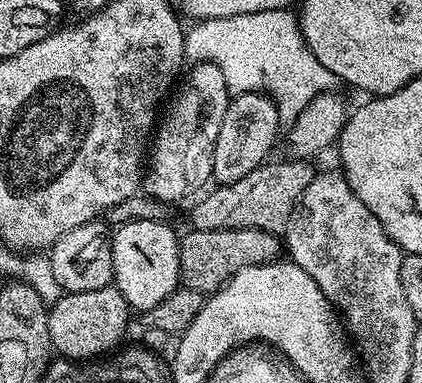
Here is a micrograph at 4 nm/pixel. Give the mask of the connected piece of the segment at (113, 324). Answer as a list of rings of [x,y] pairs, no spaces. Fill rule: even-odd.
[[[114,285],[93,289],[89,293],[63,293],[55,303],[50,304],[47,313],[52,348],[62,358],[76,361],[106,356],[124,342],[122,339],[127,335],[131,315],[133,308]]]

